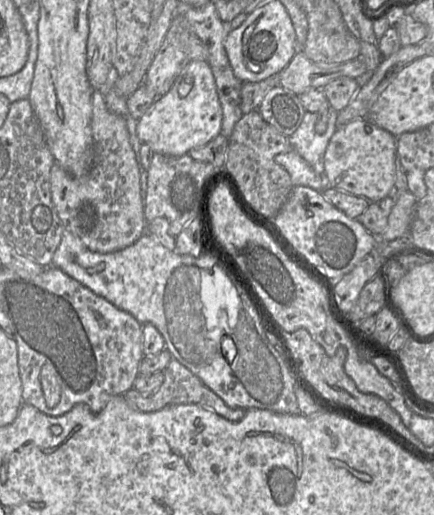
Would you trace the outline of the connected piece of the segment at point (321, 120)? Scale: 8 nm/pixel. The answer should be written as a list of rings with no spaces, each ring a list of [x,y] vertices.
[[[331,108],[322,112],[307,112],[300,126],[289,136],[293,151],[300,155],[317,174],[324,175],[324,153],[338,128],[337,114]]]

